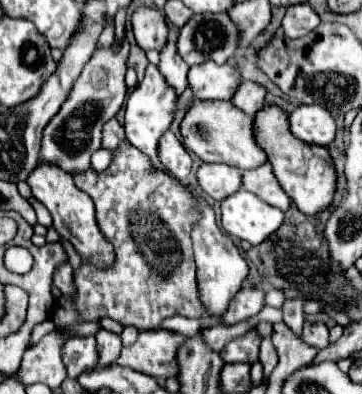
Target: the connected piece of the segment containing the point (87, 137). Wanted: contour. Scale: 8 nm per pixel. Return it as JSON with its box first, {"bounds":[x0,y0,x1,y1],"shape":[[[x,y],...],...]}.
{"bounds":[40,37,130,173],"shape":[[[124,37],[118,49],[114,45],[110,47],[96,47],[88,63],[84,65],[84,71],[72,85],[72,95],[64,101],[64,107],[54,115],[54,119],[44,129],[42,137],[42,151],[40,159],[48,165],[56,165],[64,169],[66,173],[84,173],[90,167],[90,155],[100,147],[102,139],[102,125],[112,119],[128,93],[128,87],[124,83],[126,75],[126,61],[130,55],[130,43]]]}

